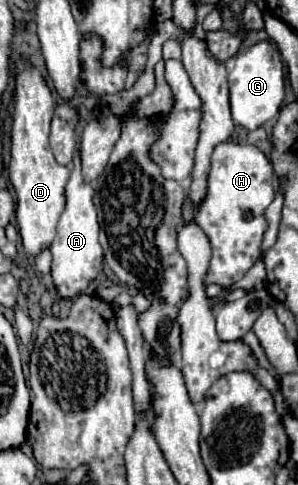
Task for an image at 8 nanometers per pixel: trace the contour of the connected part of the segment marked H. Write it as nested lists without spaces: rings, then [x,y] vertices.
[[[222,142],[212,152],[208,188],[200,204],[190,206],[190,198],[184,198],[182,220],[184,224],[196,222],[210,240],[212,258],[208,264],[204,284],[232,286],[236,284],[246,270],[254,266],[262,250],[262,234],[266,230],[264,210],[274,200],[274,170],[270,160],[252,144]]]

